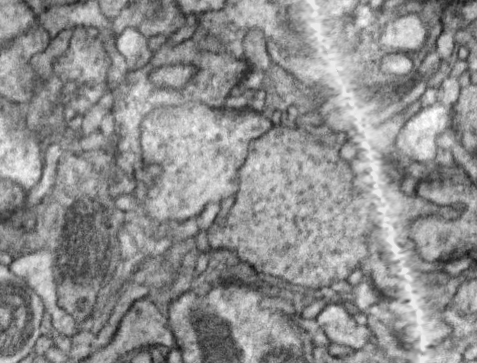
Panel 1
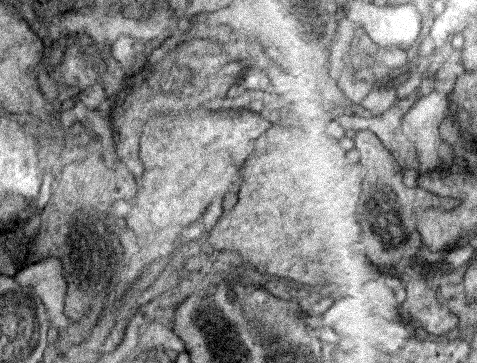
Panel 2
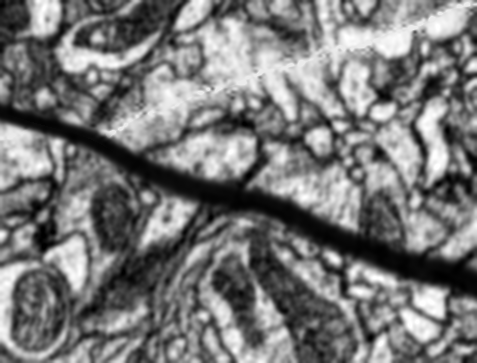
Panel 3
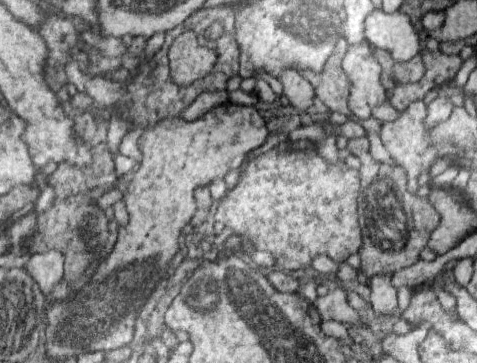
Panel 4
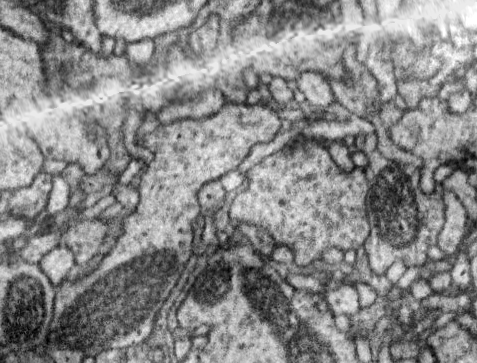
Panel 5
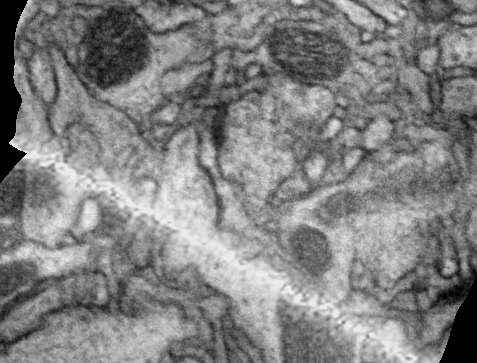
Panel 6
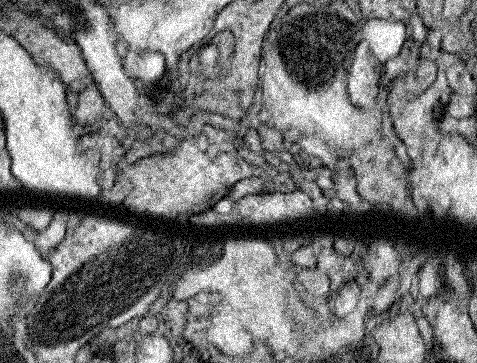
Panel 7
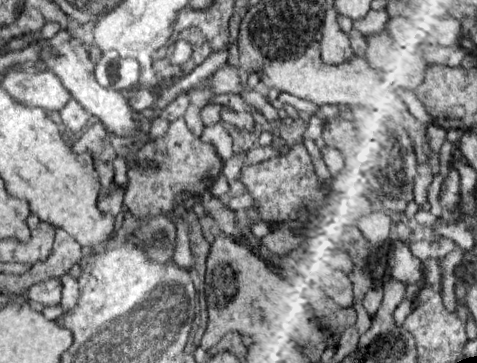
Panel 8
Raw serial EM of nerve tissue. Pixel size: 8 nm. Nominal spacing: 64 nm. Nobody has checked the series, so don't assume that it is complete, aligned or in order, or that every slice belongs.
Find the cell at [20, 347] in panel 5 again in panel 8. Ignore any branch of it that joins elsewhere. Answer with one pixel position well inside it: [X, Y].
[24, 344]

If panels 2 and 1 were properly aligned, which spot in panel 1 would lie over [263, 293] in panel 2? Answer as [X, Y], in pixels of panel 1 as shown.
[257, 293]

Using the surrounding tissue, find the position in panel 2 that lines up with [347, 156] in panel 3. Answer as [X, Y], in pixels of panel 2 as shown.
[344, 138]

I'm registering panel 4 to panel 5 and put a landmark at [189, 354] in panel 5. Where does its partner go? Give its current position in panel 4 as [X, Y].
[178, 358]

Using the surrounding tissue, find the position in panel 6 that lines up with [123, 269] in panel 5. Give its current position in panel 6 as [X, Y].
[286, 336]

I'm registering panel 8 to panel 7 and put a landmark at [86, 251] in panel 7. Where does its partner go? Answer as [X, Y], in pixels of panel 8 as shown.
[101, 312]

